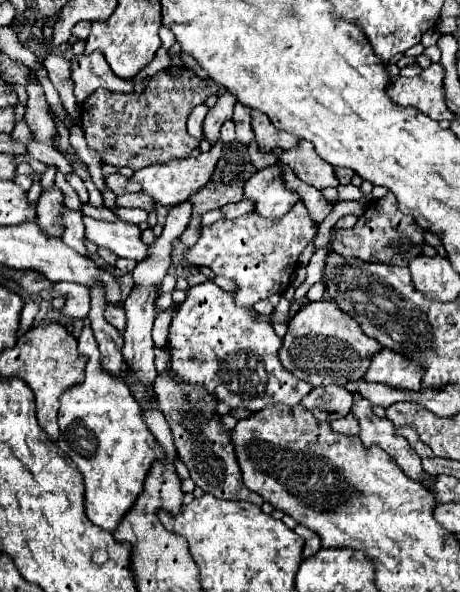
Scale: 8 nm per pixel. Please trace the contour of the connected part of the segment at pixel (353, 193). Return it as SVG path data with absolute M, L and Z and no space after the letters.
M347 184L347 186L339 186L339 200L367 200L367 196L361 194L361 190L353 184Z

